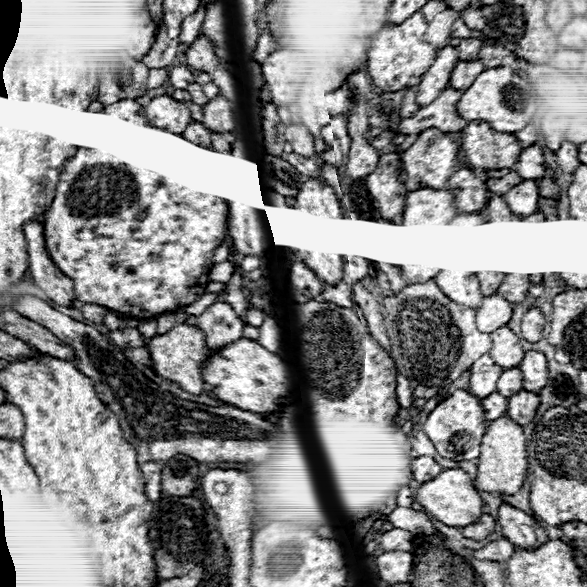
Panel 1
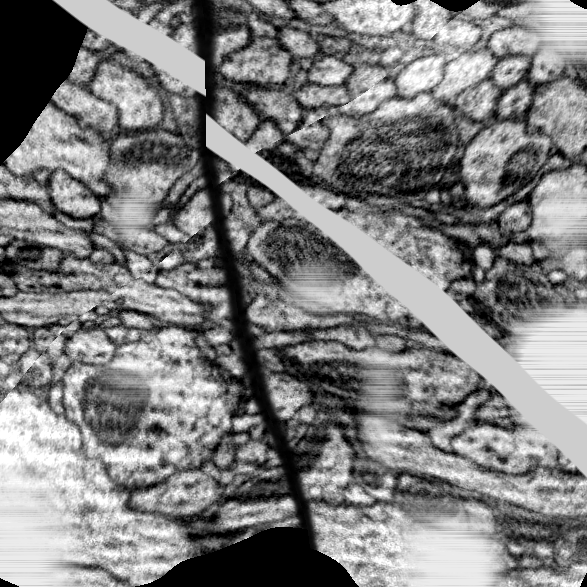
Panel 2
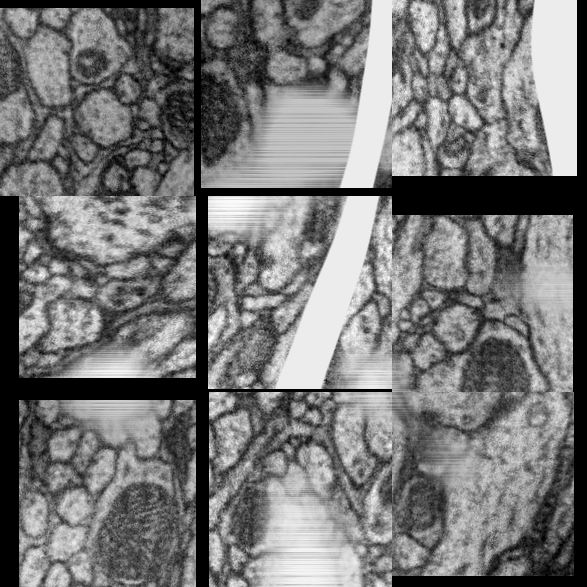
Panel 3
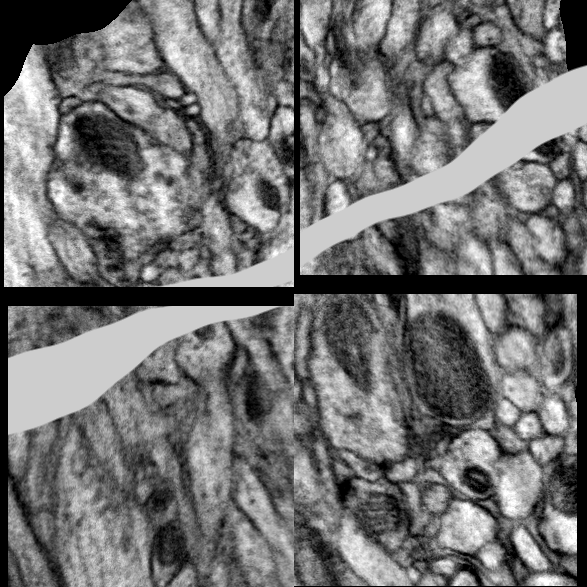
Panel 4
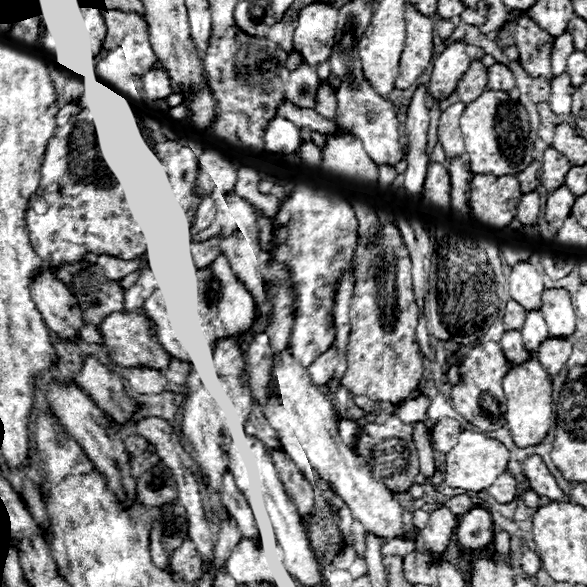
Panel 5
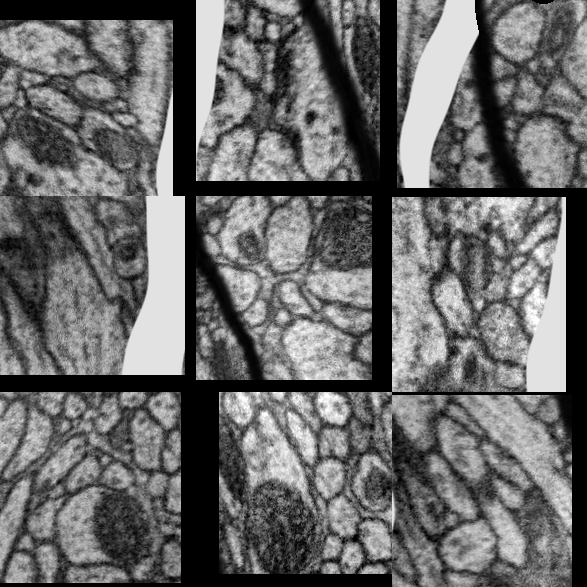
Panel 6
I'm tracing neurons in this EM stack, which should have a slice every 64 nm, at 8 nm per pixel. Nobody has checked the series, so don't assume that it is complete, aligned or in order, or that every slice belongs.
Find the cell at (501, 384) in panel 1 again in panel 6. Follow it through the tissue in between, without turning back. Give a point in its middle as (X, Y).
(353, 557)

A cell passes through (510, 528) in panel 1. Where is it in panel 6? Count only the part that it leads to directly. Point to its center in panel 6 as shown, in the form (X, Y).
(290, 295)

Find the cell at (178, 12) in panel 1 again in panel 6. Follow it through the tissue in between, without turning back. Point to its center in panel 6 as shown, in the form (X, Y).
(37, 46)

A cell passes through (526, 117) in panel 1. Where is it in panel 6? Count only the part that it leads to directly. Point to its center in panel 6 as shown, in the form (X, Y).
(98, 527)

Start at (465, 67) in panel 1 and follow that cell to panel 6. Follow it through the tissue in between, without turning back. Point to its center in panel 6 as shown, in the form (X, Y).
(83, 475)

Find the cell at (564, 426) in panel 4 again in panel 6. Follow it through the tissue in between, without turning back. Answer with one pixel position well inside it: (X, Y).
(377, 539)

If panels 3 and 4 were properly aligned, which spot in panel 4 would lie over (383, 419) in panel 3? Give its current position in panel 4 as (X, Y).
(374, 6)

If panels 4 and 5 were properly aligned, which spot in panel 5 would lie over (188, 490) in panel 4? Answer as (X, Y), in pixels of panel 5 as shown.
(190, 470)

